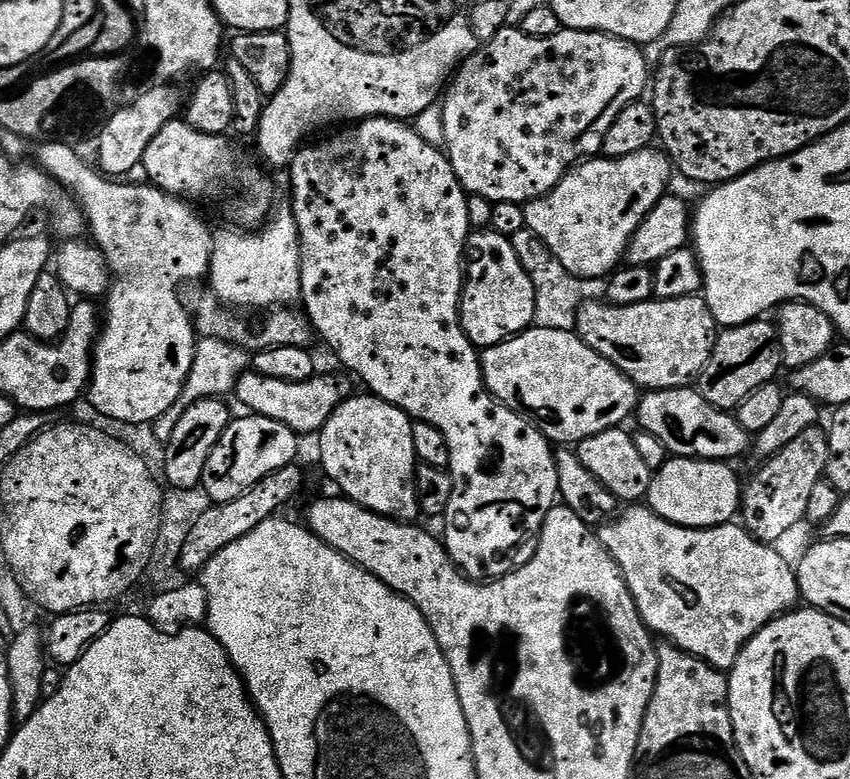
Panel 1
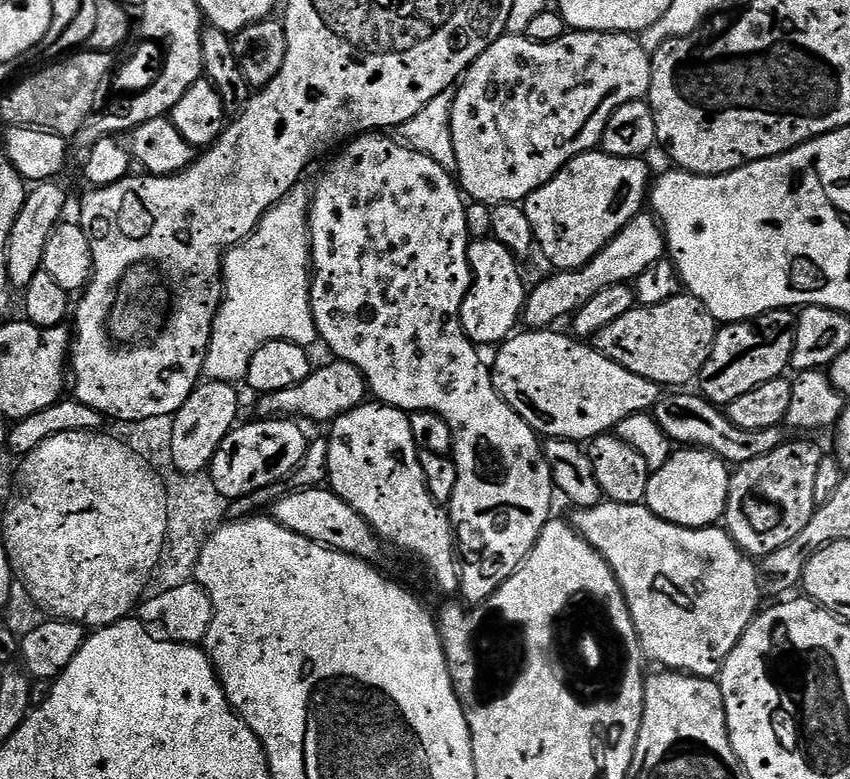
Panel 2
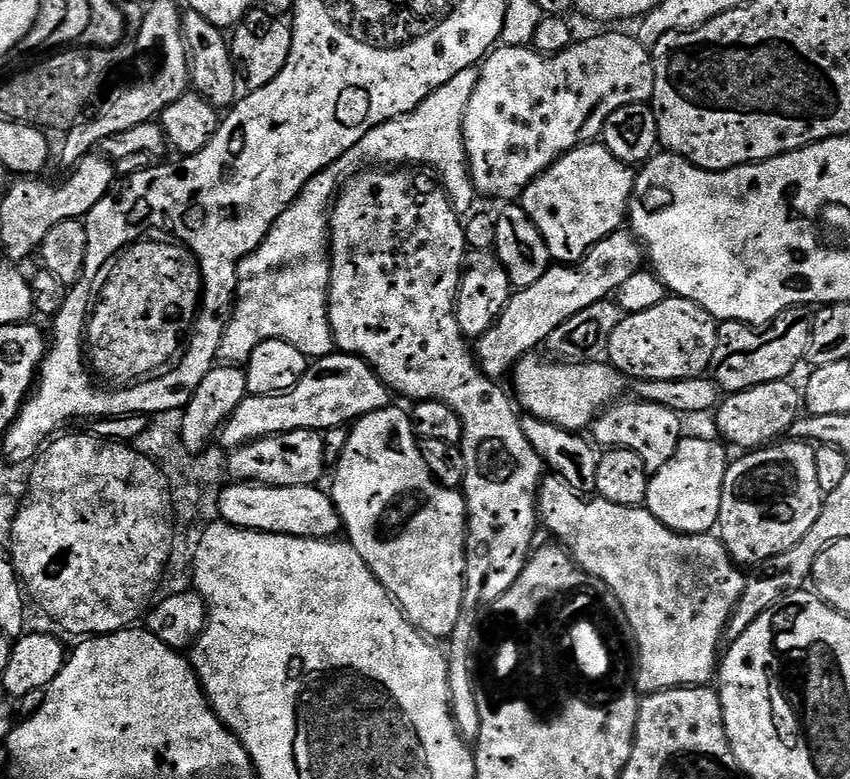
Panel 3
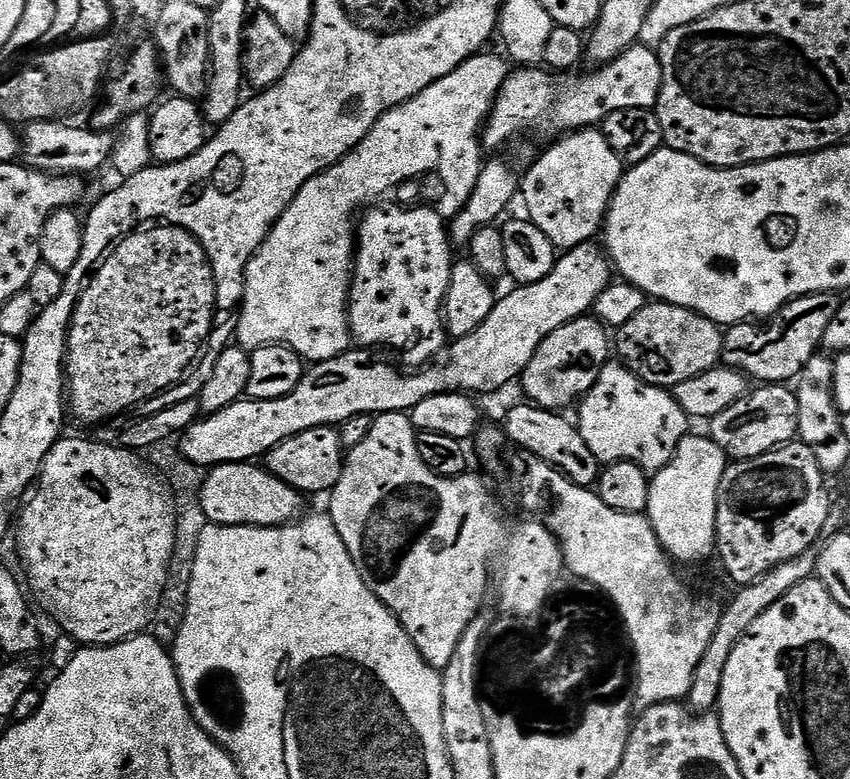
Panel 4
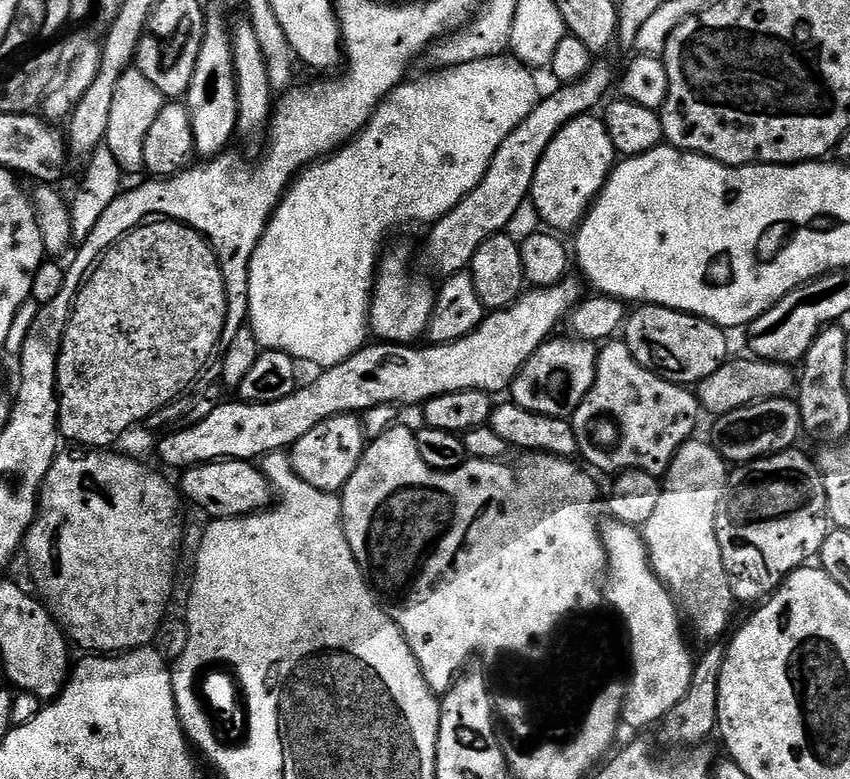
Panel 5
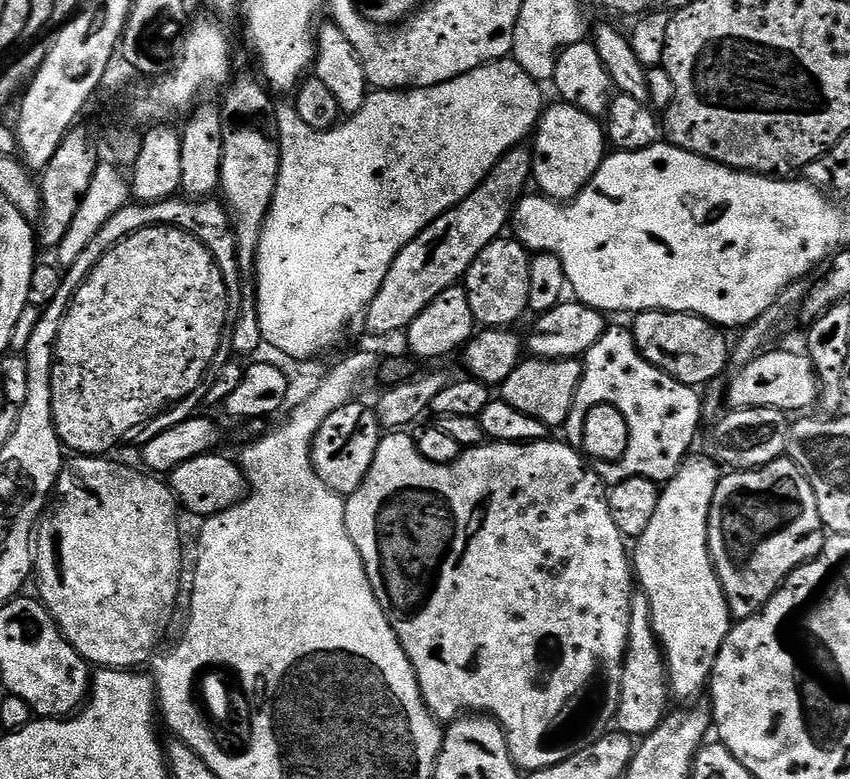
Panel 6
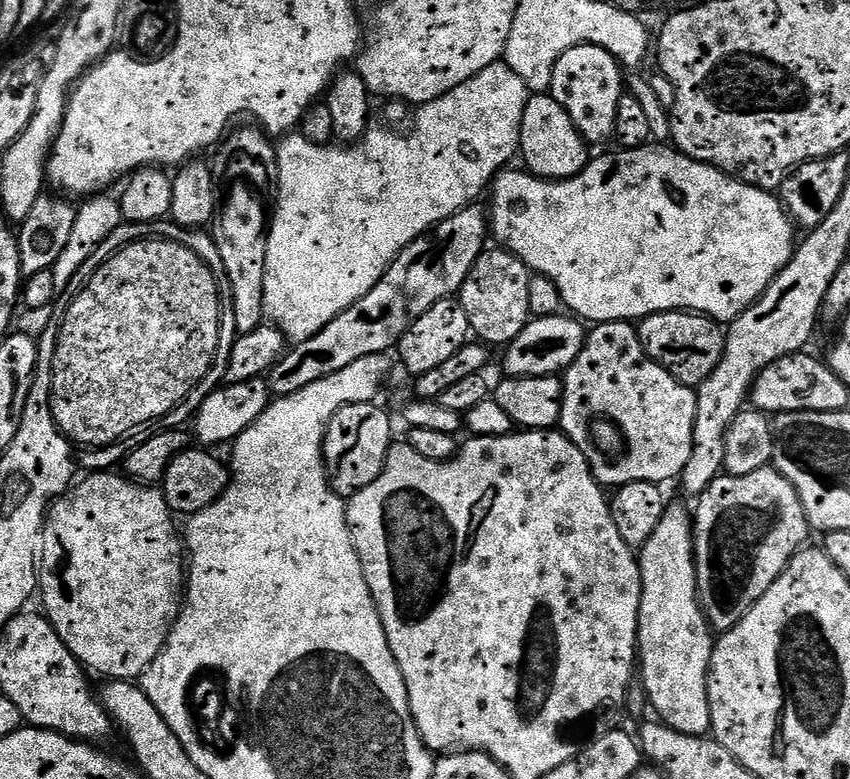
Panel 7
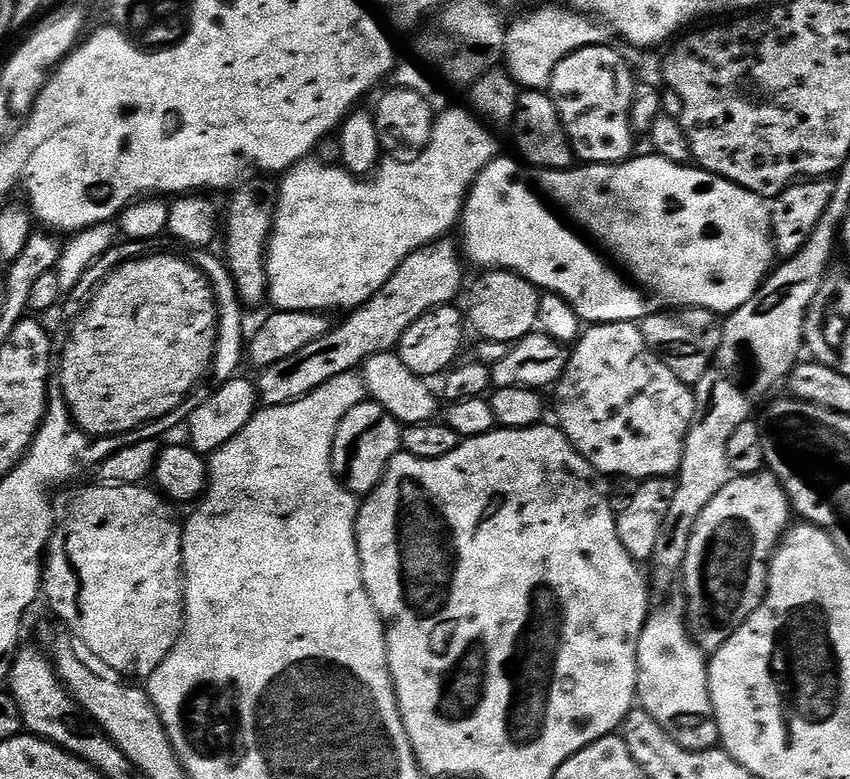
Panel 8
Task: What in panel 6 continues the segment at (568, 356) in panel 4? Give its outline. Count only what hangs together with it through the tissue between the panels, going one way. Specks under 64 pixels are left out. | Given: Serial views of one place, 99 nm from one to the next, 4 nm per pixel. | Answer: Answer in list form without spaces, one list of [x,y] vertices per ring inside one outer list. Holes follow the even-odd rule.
[[[525,359],[512,369],[510,378],[499,385],[499,399],[504,400],[514,410],[522,410],[522,414],[530,414],[530,418],[538,418],[538,422],[547,424],[549,429],[567,425],[568,415],[574,402],[574,394],[578,390],[578,382],[584,373],[583,363],[575,360],[537,360]]]

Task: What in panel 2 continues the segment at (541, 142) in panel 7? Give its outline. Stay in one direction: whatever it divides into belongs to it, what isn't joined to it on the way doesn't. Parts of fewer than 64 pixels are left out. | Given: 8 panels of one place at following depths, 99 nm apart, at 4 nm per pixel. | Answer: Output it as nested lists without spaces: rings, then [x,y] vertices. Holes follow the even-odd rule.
[[[593,150],[591,152],[584,152],[580,156],[576,156],[566,165],[561,172],[554,174],[554,178],[550,178],[550,182],[546,182],[546,186],[542,186],[538,190],[534,190],[534,194],[530,194],[522,201],[522,207],[526,218],[530,218],[530,226],[532,233],[536,236],[536,244],[538,245],[538,252],[545,256],[550,263],[553,264],[553,269],[556,270],[571,270],[574,268],[581,268],[589,264],[600,251],[602,251],[608,243],[622,231],[629,222],[637,216],[645,207],[646,201],[650,196],[650,179],[648,180],[648,163],[644,158],[614,158],[610,154],[606,154],[603,150]]]

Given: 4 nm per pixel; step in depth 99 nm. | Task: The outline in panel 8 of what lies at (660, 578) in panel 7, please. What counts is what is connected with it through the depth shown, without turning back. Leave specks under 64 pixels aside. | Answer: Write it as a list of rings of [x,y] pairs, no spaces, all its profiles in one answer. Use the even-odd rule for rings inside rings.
[[[676,600],[662,605],[657,612],[655,609],[644,623],[638,638],[636,694],[639,707],[647,710],[650,718],[667,730],[678,746],[691,752],[705,752],[720,744],[708,689],[708,660],[688,633],[685,605]]]

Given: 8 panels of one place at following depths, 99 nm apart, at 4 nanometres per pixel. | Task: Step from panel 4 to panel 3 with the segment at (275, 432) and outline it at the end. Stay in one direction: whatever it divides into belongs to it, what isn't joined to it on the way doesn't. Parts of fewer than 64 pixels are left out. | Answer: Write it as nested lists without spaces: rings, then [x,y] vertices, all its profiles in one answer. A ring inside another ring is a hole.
[[[621,230],[602,238],[602,242],[593,246],[578,263],[556,264],[549,267],[548,272],[542,274],[542,278],[538,278],[538,282],[534,282],[534,286],[513,291],[504,308],[504,313],[496,320],[496,324],[490,326],[490,330],[486,330],[486,334],[475,341],[476,363],[480,365],[480,369],[487,376],[507,377],[516,367],[517,362],[524,356],[535,353],[539,349],[536,347],[539,344],[541,347],[550,338],[550,334],[554,334],[554,330],[558,330],[558,326],[562,326],[562,322],[574,318],[574,314],[586,310],[586,306],[594,306],[594,302],[602,302],[615,294],[618,286],[622,286],[622,282],[626,282],[626,278],[631,278],[636,272],[641,271],[643,264],[640,263],[645,263],[645,260],[646,252],[641,241],[637,240],[631,231]],[[336,350],[329,356],[313,359],[301,380],[288,392],[280,396],[245,396],[234,414],[230,414],[228,421],[220,427],[218,444],[231,450],[252,440],[290,430],[311,428],[314,432],[323,433],[327,429],[351,425],[374,410],[389,407],[393,400],[393,393],[362,357]]]

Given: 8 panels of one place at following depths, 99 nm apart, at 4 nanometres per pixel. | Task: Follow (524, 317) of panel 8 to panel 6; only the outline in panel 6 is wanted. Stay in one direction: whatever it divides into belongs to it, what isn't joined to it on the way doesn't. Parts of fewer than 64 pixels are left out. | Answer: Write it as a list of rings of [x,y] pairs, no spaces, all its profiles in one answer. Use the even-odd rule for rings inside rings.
[[[501,238],[490,242],[464,275],[462,286],[470,300],[470,314],[484,330],[508,330],[529,311],[530,302],[530,253],[515,238]]]

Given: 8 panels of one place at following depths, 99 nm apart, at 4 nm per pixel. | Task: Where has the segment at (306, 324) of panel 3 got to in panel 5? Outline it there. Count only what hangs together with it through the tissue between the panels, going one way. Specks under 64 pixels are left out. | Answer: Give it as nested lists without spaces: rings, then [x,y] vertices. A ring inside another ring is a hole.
[[[505,54],[494,58],[478,58],[478,62],[466,62],[462,66],[453,68],[442,68],[429,71],[429,76],[421,80],[409,79],[398,85],[376,109],[375,114],[368,120],[367,126],[342,148],[327,155],[322,160],[309,164],[297,175],[296,179],[288,185],[288,191],[284,193],[280,205],[272,213],[268,228],[262,234],[250,262],[250,298],[248,299],[248,327],[254,334],[256,341],[265,351],[284,352],[292,359],[303,363],[314,364],[317,369],[332,368],[340,365],[346,358],[359,352],[365,347],[368,340],[368,306],[371,303],[371,290],[375,281],[376,265],[382,254],[380,243],[387,238],[388,232],[400,228],[403,224],[420,224],[423,220],[435,222],[445,216],[486,174],[490,166],[490,158],[506,142],[506,134],[514,130],[534,110],[536,101],[541,99],[542,92],[536,89],[536,80],[533,69],[528,65],[520,63],[515,56]]]

